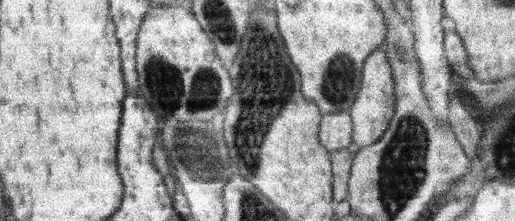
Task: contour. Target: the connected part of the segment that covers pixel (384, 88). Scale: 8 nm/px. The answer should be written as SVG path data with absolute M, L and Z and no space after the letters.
M382 47L371 53L365 61L363 84L358 92L356 103L350 113L355 125L353 144L359 149L374 145L389 128L393 115L397 111L397 82L393 65L390 63L386 50Z

